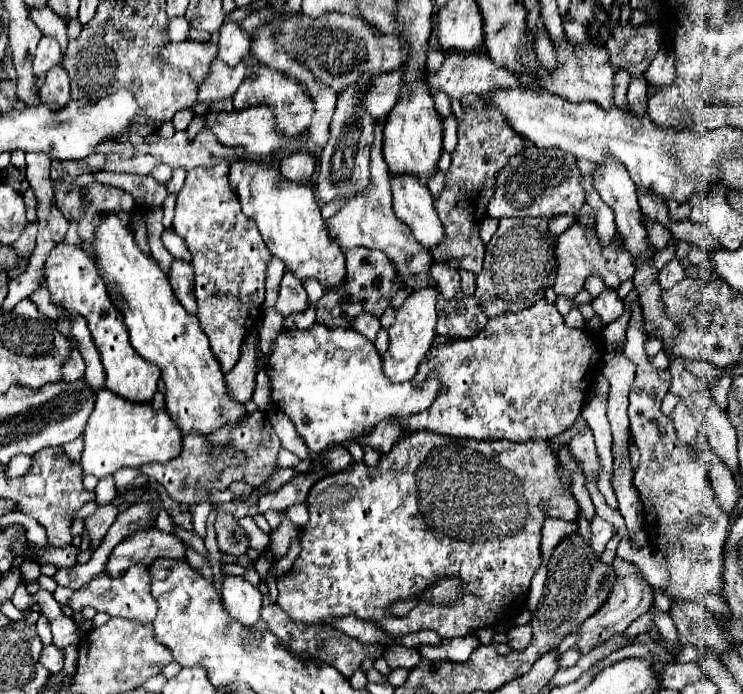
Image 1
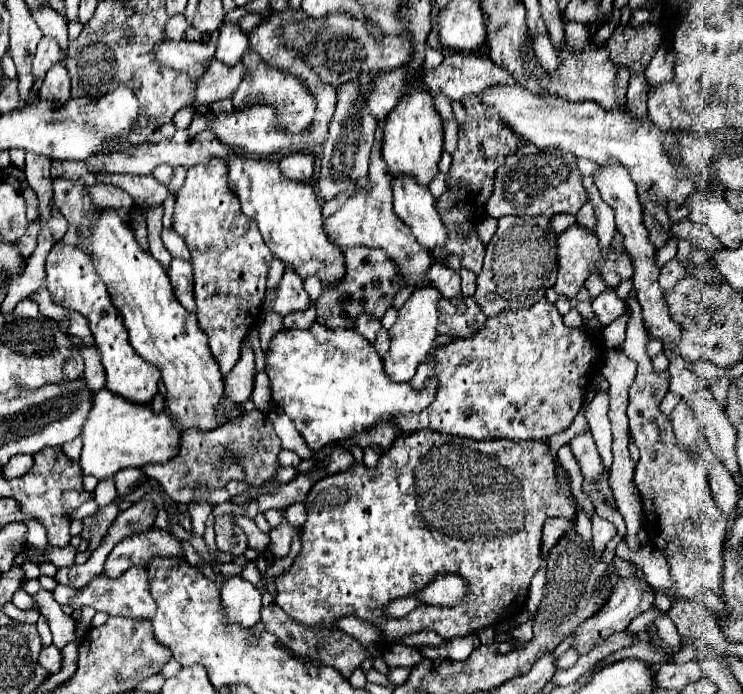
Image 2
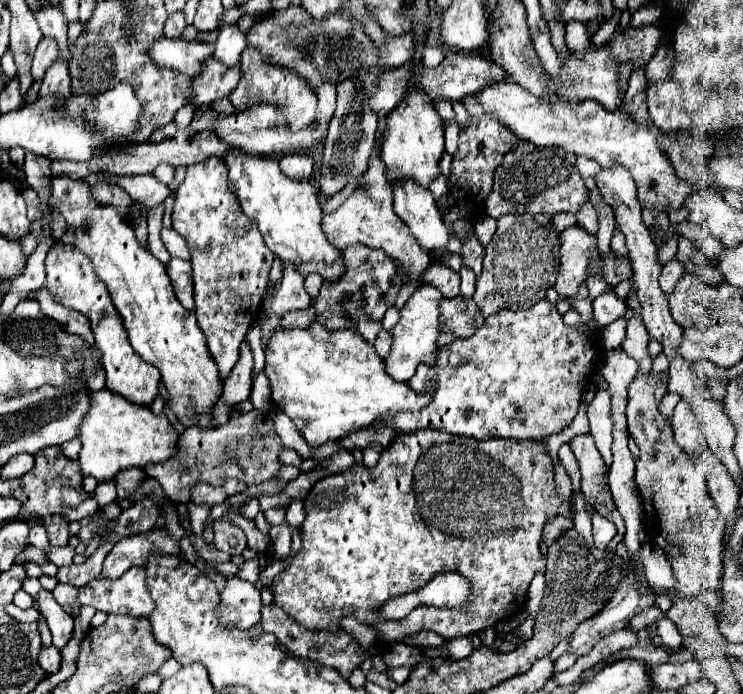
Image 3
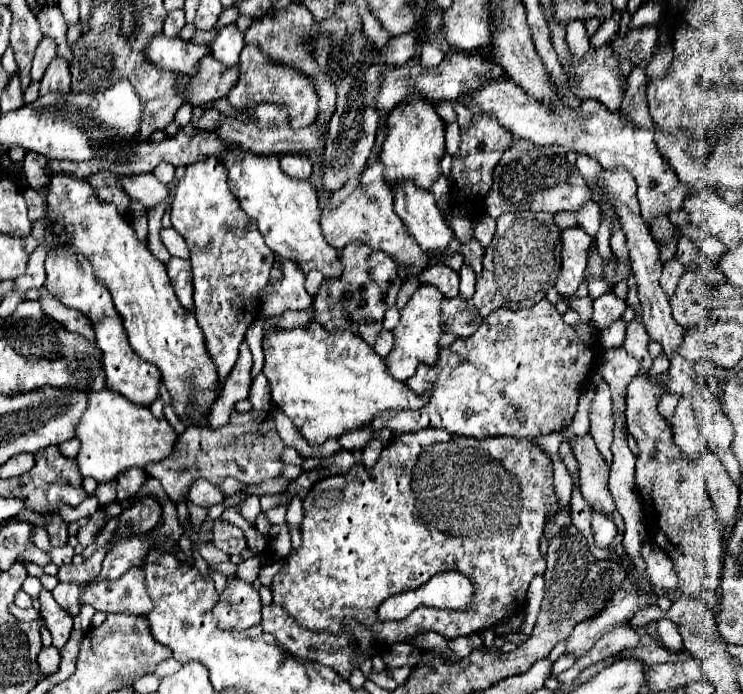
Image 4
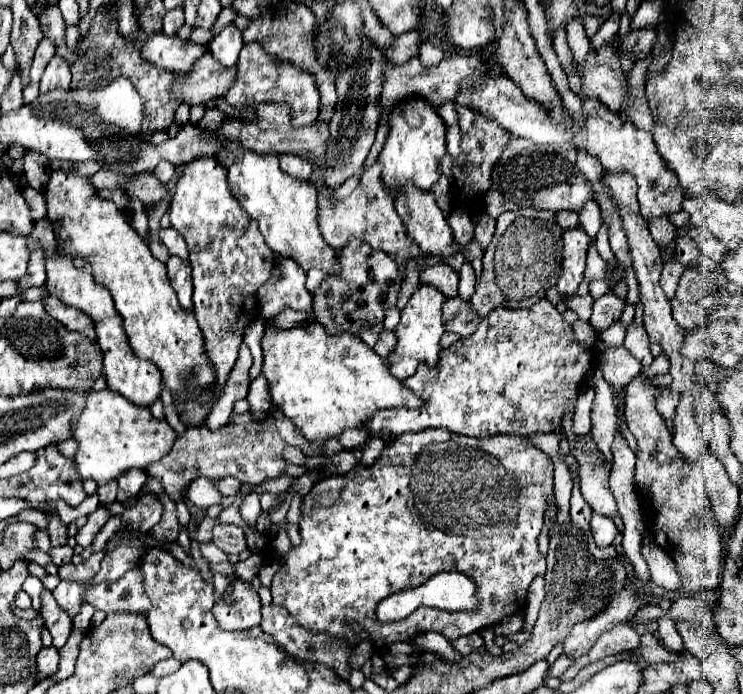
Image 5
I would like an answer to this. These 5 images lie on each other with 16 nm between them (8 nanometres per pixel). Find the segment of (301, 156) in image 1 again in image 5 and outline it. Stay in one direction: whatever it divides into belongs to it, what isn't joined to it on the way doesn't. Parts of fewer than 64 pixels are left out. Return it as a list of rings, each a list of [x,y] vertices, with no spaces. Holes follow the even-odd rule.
[[[280,156],[280,168],[298,180],[308,180],[312,174],[312,160],[304,158],[304,156]]]

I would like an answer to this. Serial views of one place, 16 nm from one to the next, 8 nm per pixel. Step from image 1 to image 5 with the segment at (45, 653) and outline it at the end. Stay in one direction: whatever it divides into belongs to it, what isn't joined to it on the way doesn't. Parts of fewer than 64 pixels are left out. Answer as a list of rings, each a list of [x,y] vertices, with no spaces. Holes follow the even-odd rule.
[[[54,646],[42,648],[38,652],[38,672],[40,672],[40,678],[48,678],[48,676],[56,674],[58,672],[58,662],[60,662],[60,656],[58,656],[58,650]]]

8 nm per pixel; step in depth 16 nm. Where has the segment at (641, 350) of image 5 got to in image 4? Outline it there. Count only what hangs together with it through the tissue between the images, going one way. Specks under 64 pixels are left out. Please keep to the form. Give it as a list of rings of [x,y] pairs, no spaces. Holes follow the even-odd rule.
[[[632,274],[628,276],[630,292],[626,304],[634,308],[636,316],[630,320],[626,340],[622,348],[640,362],[640,372],[628,386],[626,396],[626,420],[628,432],[634,436],[640,454],[636,460],[636,486],[644,502],[644,526],[652,542],[660,546],[674,564],[678,576],[678,592],[684,596],[696,596],[704,590],[718,590],[722,580],[722,538],[724,524],[718,518],[712,498],[706,490],[706,480],[694,472],[688,456],[674,444],[672,428],[666,418],[656,410],[658,400],[666,392],[666,384],[660,384],[656,376],[648,376],[652,356],[648,354],[648,332],[638,316],[640,302],[636,296],[636,284]]]

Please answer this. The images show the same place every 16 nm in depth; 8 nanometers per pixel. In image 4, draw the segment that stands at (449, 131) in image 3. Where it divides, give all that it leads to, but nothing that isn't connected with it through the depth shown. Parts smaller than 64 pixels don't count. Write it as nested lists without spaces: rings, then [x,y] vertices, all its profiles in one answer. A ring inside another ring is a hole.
[[[456,122],[446,124],[446,142],[448,142],[448,154],[456,156],[458,154],[458,144],[460,144],[460,128]]]

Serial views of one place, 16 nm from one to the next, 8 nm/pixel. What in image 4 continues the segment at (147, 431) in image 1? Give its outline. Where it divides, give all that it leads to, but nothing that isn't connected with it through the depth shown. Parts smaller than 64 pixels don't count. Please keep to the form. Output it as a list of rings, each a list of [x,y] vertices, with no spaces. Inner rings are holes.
[[[104,388],[88,394],[88,410],[80,420],[76,438],[82,442],[76,458],[82,478],[92,476],[98,484],[104,484],[128,468],[144,468],[150,462],[164,460],[164,456],[172,454],[178,434],[166,418],[156,418],[148,406],[136,406]]]

